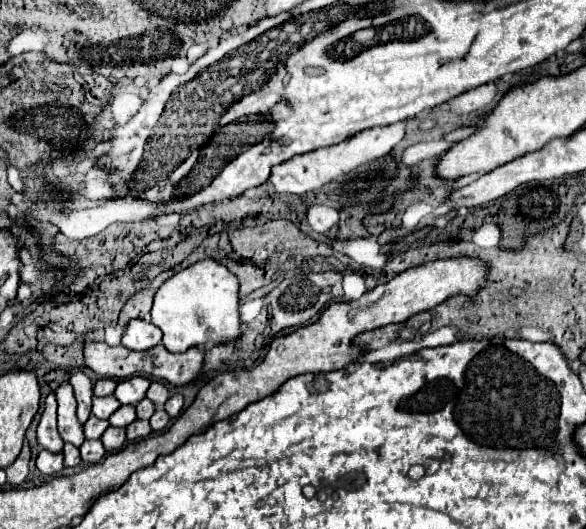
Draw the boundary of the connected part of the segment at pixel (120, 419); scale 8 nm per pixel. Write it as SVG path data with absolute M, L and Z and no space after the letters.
M120 406L120 408L108 418L110 426L128 426L128 424L134 422L134 420L136 420L136 410L134 410L134 406Z

